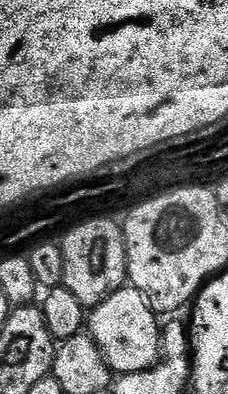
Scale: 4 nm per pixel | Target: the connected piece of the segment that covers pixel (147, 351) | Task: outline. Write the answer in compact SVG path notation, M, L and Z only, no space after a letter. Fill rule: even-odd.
M131 287L114 291L114 295L87 314L86 329L113 374L147 373L161 360L162 321L142 291Z

